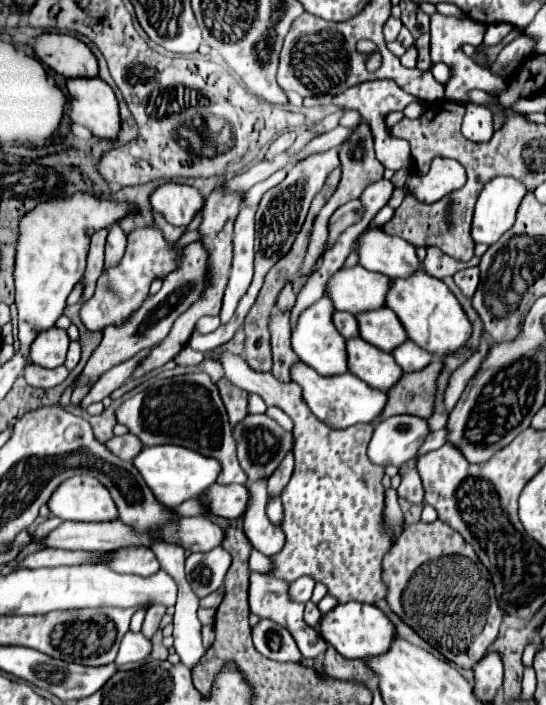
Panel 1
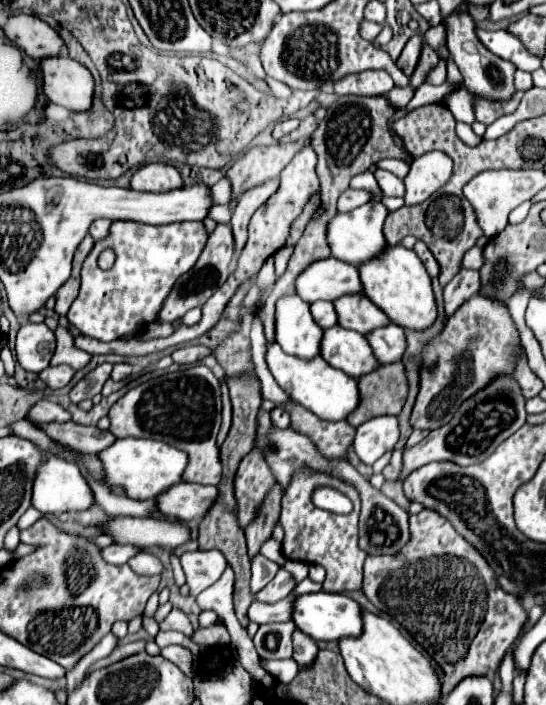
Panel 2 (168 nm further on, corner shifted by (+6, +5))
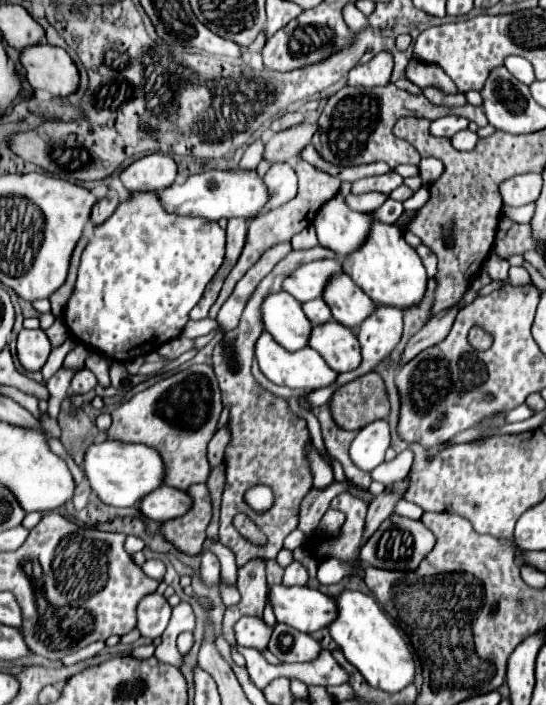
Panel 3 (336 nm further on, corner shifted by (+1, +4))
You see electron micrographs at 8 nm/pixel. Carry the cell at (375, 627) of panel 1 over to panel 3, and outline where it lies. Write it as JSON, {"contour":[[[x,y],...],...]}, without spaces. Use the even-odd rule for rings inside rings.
{"contour":[[[271,585],[269,595],[277,623],[285,623],[303,633],[327,629],[337,619],[337,601],[317,589]]]}

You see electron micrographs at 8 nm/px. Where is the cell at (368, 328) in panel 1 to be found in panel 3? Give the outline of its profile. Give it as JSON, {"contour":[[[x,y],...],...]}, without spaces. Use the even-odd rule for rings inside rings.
{"contour":[[[345,273],[329,281],[323,299],[331,307],[333,319],[349,329],[357,329],[377,309],[377,305],[373,305],[373,301],[369,301],[369,297],[365,297]]]}

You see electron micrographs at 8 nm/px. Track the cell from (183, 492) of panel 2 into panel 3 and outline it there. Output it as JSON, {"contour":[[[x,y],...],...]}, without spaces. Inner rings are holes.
{"contour":[[[161,485],[139,503],[139,509],[149,519],[165,523],[175,517],[183,517],[191,509],[191,505],[193,505],[193,499],[189,497],[189,493],[181,489],[173,489],[169,485]]]}

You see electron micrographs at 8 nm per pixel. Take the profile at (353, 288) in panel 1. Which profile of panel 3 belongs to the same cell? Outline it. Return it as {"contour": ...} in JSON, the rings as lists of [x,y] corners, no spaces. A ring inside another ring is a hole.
{"contour":[[[319,259],[301,265],[283,281],[283,291],[291,293],[297,301],[307,303],[323,295],[325,285],[337,273],[343,273],[343,267],[337,259]]]}

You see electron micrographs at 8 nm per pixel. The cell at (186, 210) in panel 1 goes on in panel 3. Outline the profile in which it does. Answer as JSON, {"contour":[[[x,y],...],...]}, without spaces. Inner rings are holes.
{"contour":[[[153,153],[135,163],[131,163],[119,175],[121,183],[131,193],[145,193],[145,191],[161,191],[173,185],[177,177],[177,165],[169,155]]]}

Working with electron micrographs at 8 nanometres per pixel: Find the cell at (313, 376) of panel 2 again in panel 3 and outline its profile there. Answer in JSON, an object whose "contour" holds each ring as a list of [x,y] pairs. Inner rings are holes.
{"contour":[[[263,333],[255,345],[255,357],[259,361],[259,367],[263,371],[263,375],[277,383],[277,385],[285,385],[285,387],[291,387],[291,389],[307,389],[307,391],[313,391],[313,389],[323,389],[323,387],[329,387],[329,385],[335,385],[339,373],[333,373],[333,369],[325,363],[325,359],[321,359],[321,355],[311,349],[311,347],[305,347],[297,353],[289,353],[287,349],[283,349],[269,333]]]}

